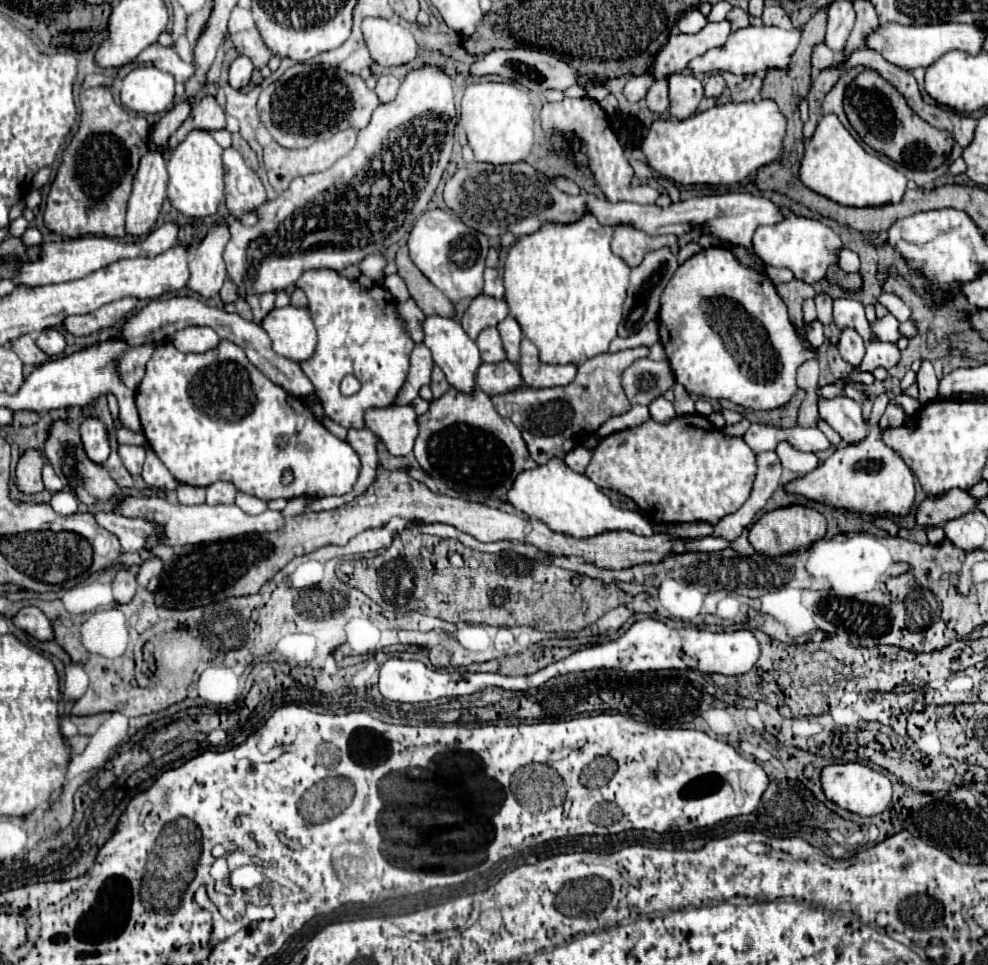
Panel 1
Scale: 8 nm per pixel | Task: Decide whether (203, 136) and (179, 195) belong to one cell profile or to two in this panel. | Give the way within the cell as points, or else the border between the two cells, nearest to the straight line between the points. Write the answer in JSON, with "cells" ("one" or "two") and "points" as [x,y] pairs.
{"cells":"one","points":[[202,184]]}

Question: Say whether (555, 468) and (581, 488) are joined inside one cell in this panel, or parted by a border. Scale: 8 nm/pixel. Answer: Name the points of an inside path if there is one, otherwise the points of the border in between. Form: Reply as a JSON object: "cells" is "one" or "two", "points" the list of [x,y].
{"cells":"one","points":[[566,481]]}

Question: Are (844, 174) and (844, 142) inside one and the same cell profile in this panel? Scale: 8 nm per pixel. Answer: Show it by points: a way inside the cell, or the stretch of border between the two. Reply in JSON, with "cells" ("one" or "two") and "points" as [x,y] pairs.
{"cells":"one","points":[[841,158]]}

